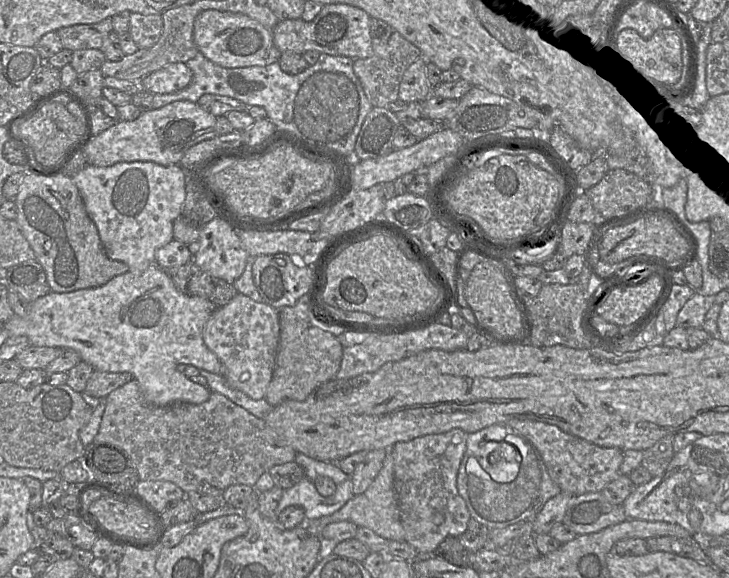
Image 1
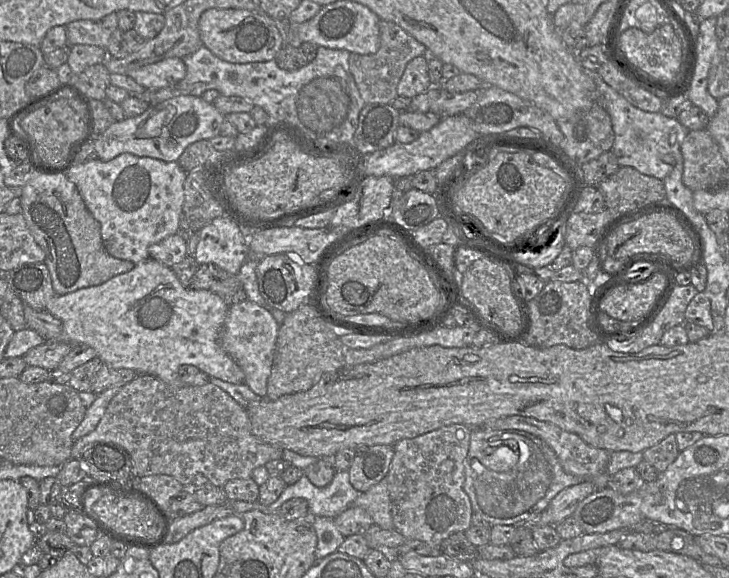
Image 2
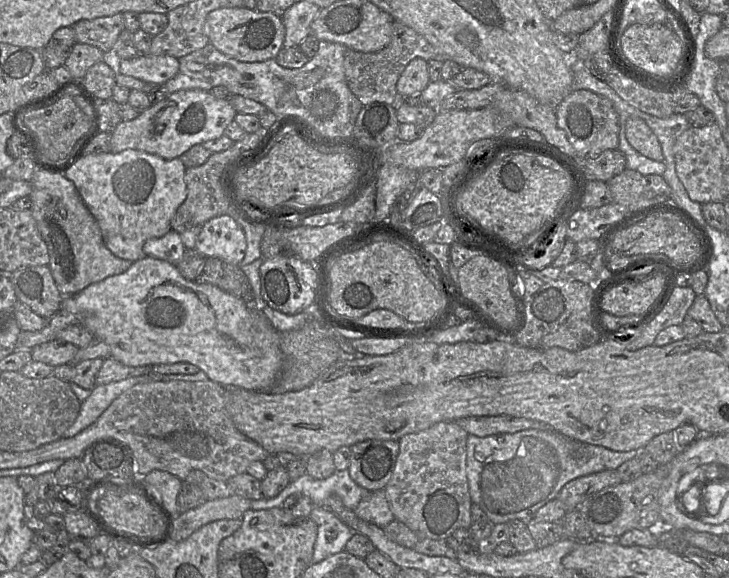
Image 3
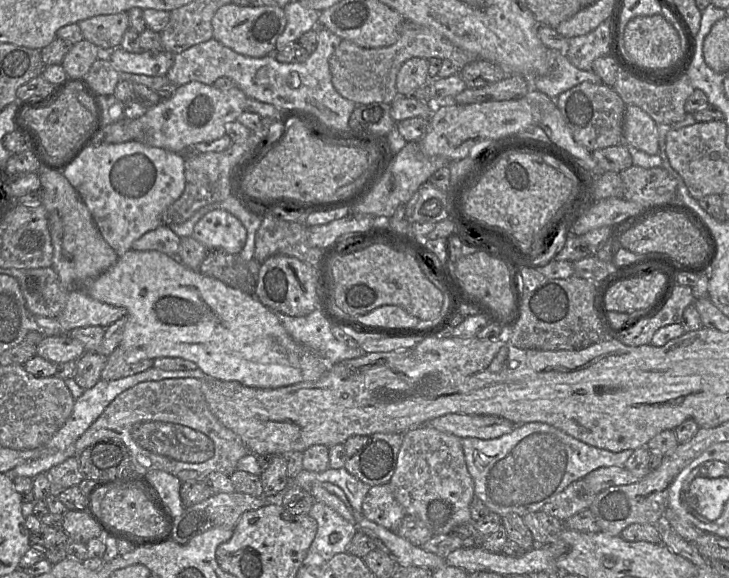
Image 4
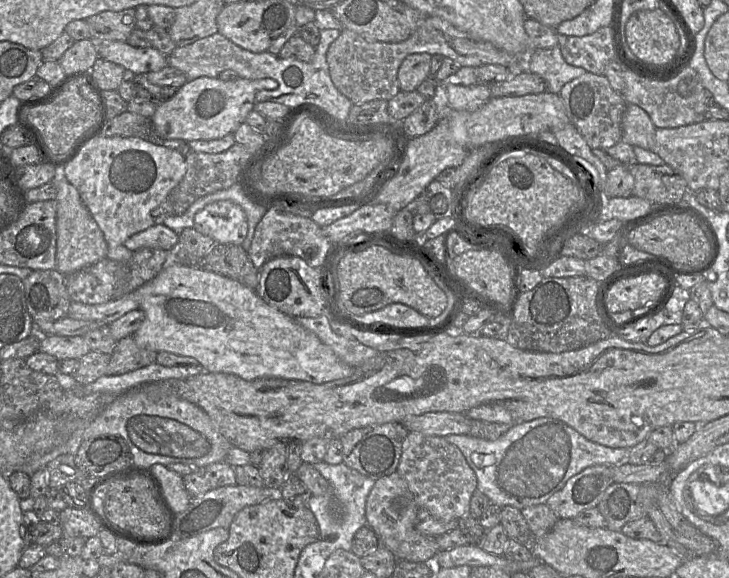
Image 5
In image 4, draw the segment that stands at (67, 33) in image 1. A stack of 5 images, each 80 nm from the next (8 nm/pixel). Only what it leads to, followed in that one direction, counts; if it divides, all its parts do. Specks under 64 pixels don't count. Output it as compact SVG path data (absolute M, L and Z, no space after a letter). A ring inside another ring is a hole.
M127 11L94 16L77 24L84 39L95 44L104 53L120 47L125 31L130 28Z

